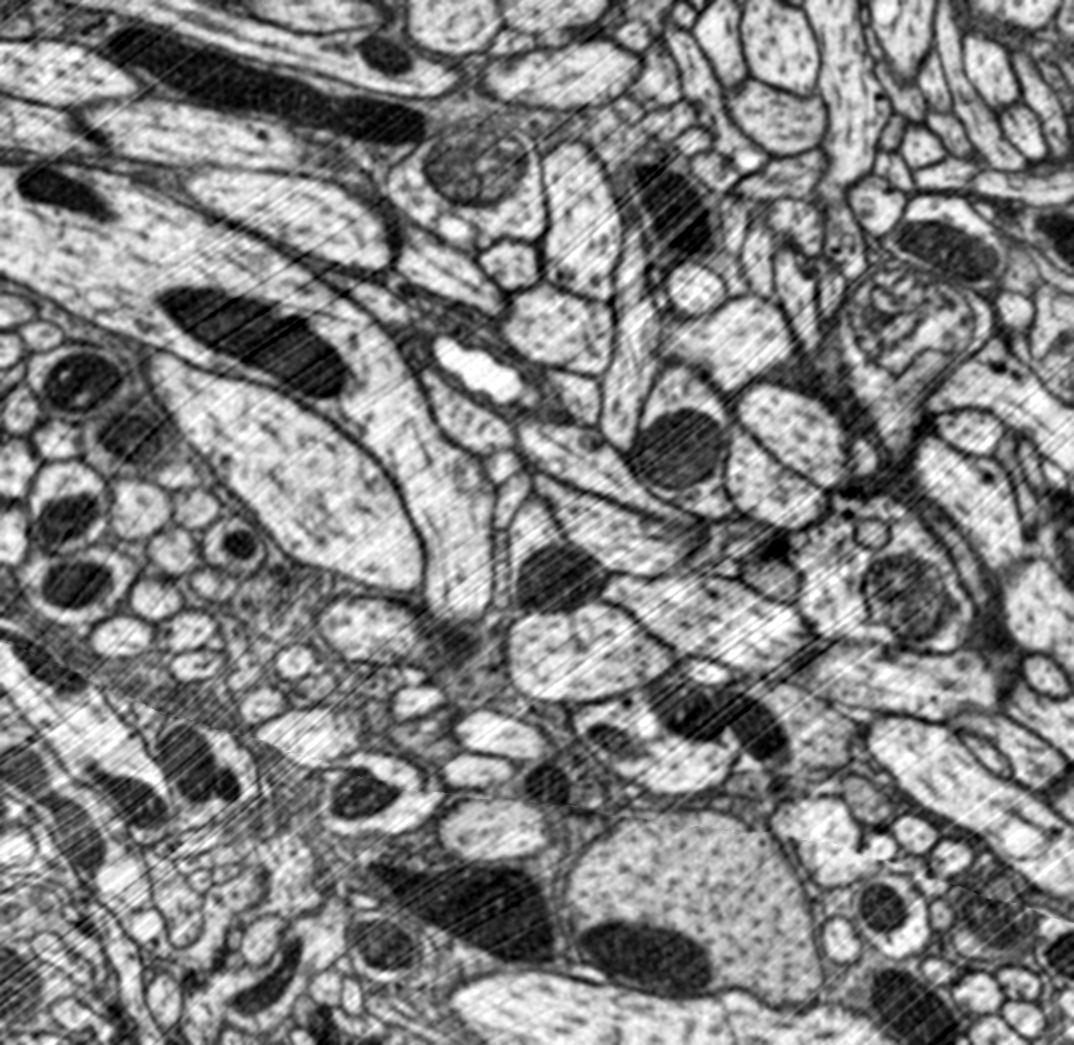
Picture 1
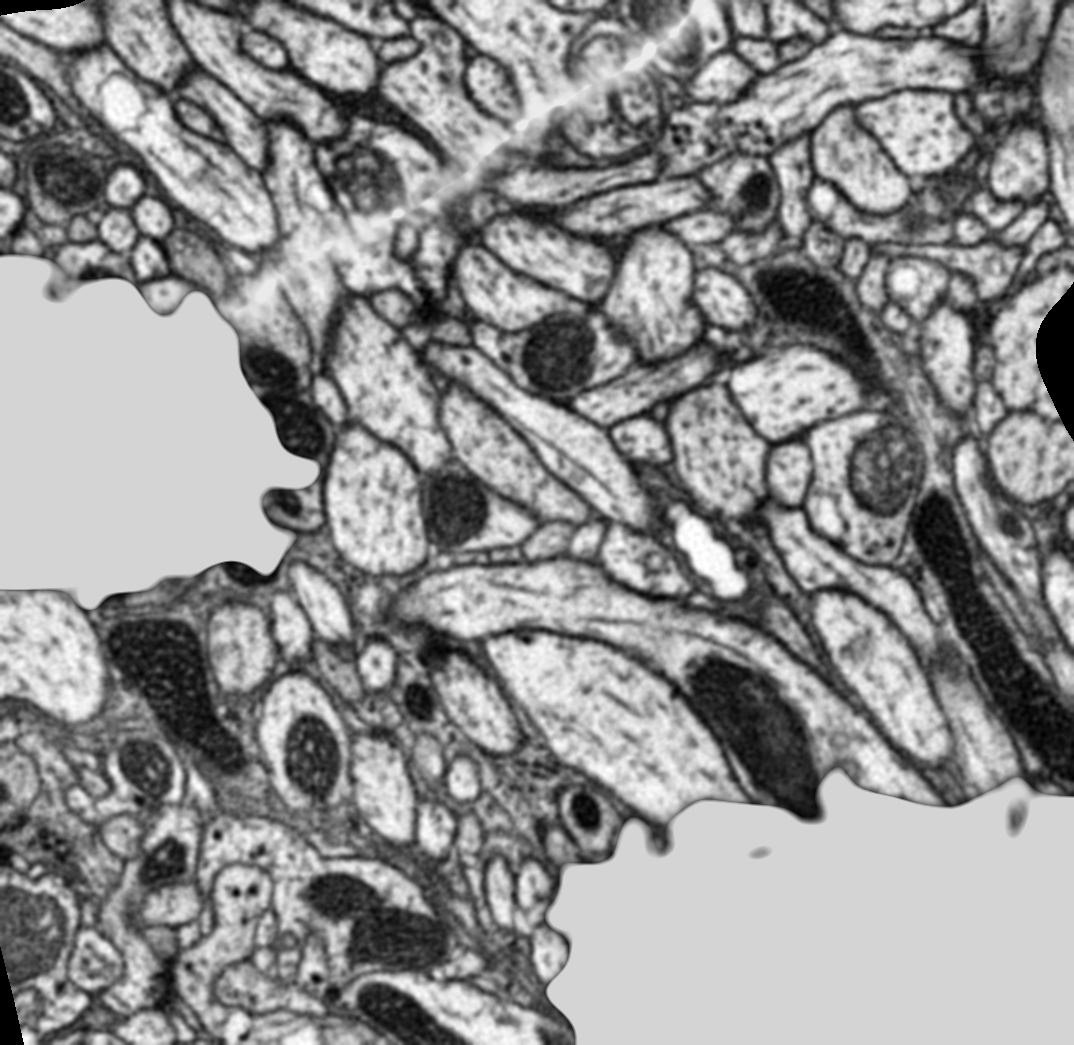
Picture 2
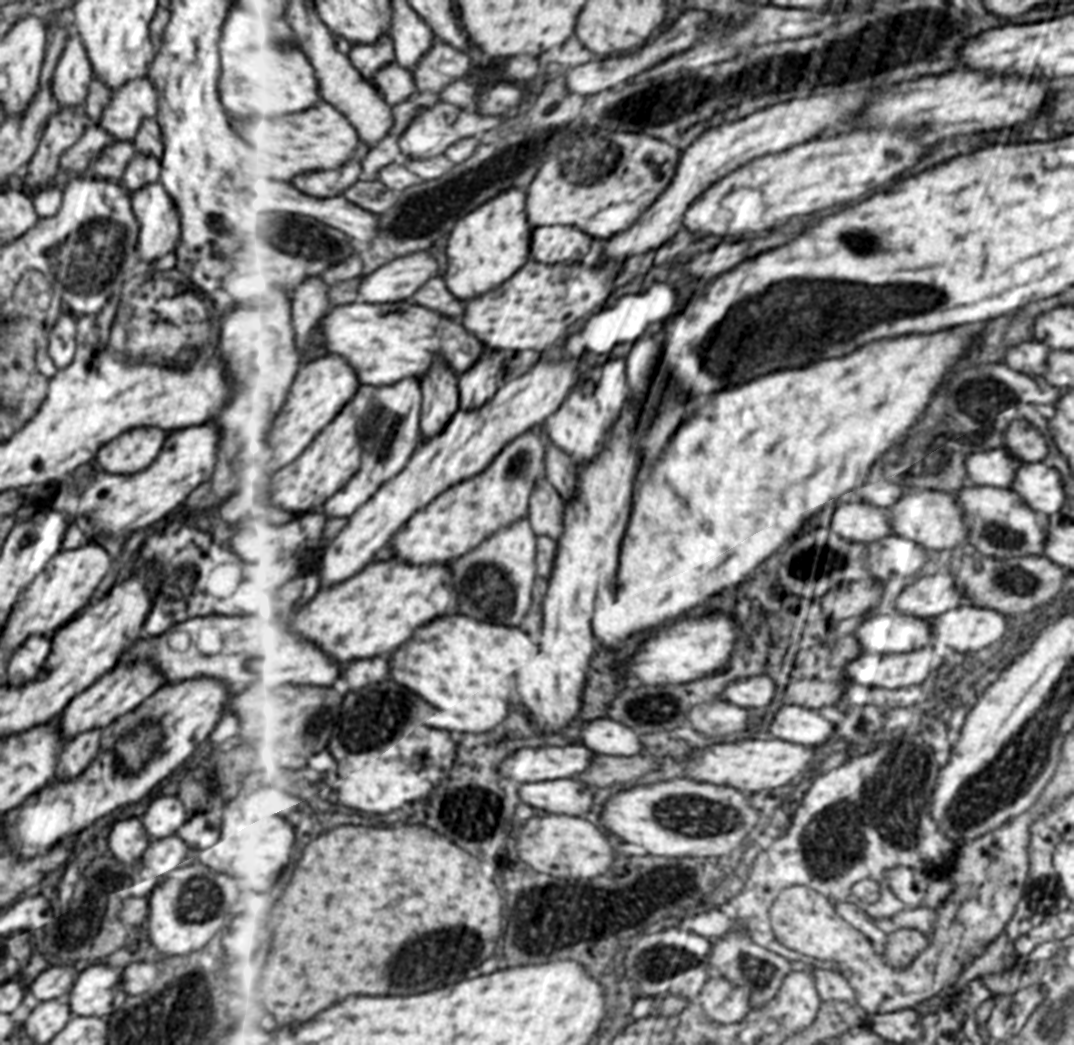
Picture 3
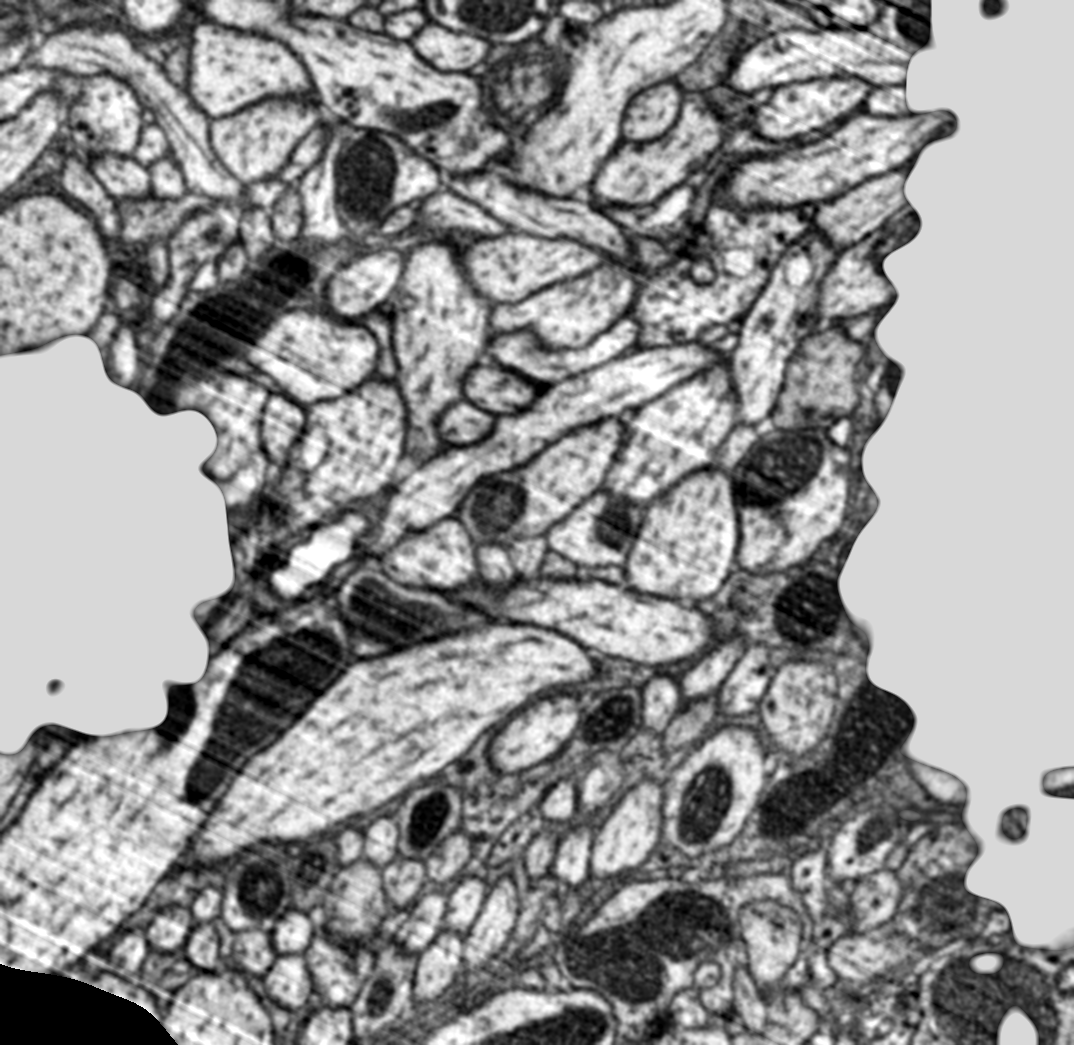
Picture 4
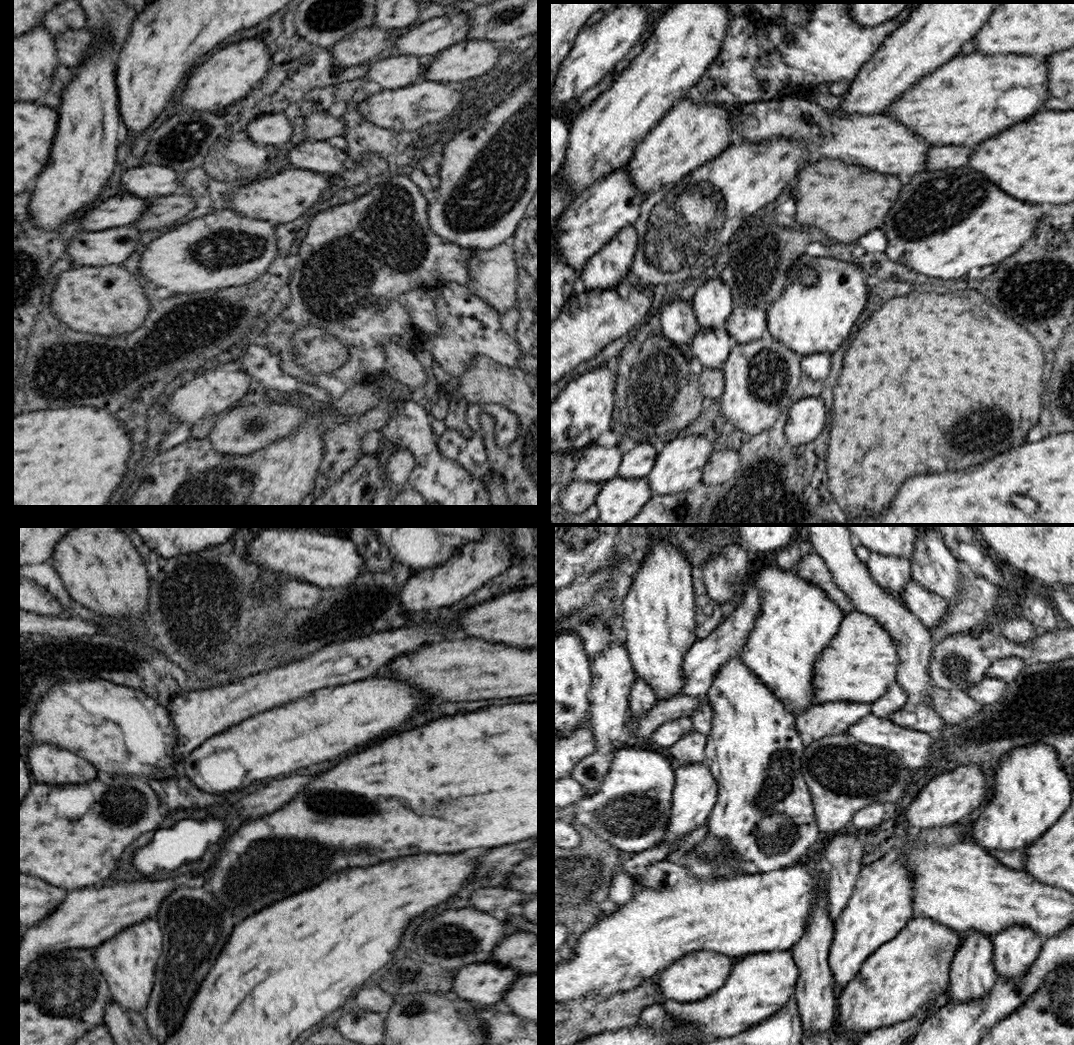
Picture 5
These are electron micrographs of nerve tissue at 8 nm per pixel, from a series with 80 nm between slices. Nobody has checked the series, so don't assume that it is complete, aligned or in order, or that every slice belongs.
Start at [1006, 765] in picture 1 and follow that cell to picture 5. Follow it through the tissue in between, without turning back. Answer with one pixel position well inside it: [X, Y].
[612, 263]

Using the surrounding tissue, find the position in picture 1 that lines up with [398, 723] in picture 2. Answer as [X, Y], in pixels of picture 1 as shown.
[347, 704]

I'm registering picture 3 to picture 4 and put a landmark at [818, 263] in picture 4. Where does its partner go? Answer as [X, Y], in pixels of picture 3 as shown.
[195, 655]

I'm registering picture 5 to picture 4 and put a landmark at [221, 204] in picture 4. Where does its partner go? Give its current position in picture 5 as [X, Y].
[923, 656]

